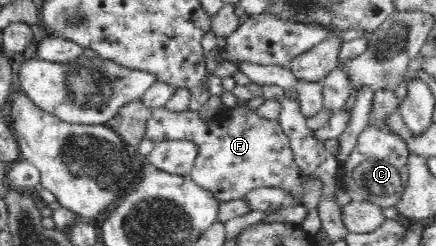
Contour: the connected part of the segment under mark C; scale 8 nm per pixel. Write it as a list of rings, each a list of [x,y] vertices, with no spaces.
[[[370,124],[360,133],[352,155],[343,163],[345,175],[340,177],[340,183],[357,199],[368,200],[383,208],[396,207],[408,181],[409,154],[407,142],[398,133],[388,127]]]

